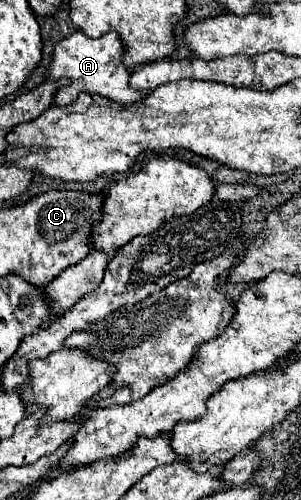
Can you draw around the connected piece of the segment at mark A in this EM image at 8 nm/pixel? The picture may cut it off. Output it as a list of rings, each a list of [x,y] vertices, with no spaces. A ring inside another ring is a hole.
[[[75,32],[55,44],[53,58],[47,68],[47,80],[69,80],[69,84],[59,88],[59,104],[73,102],[81,92],[101,94],[119,104],[133,104],[145,94],[129,88],[129,70],[121,62],[123,44],[115,32],[107,32],[101,38],[87,38],[83,32]]]

